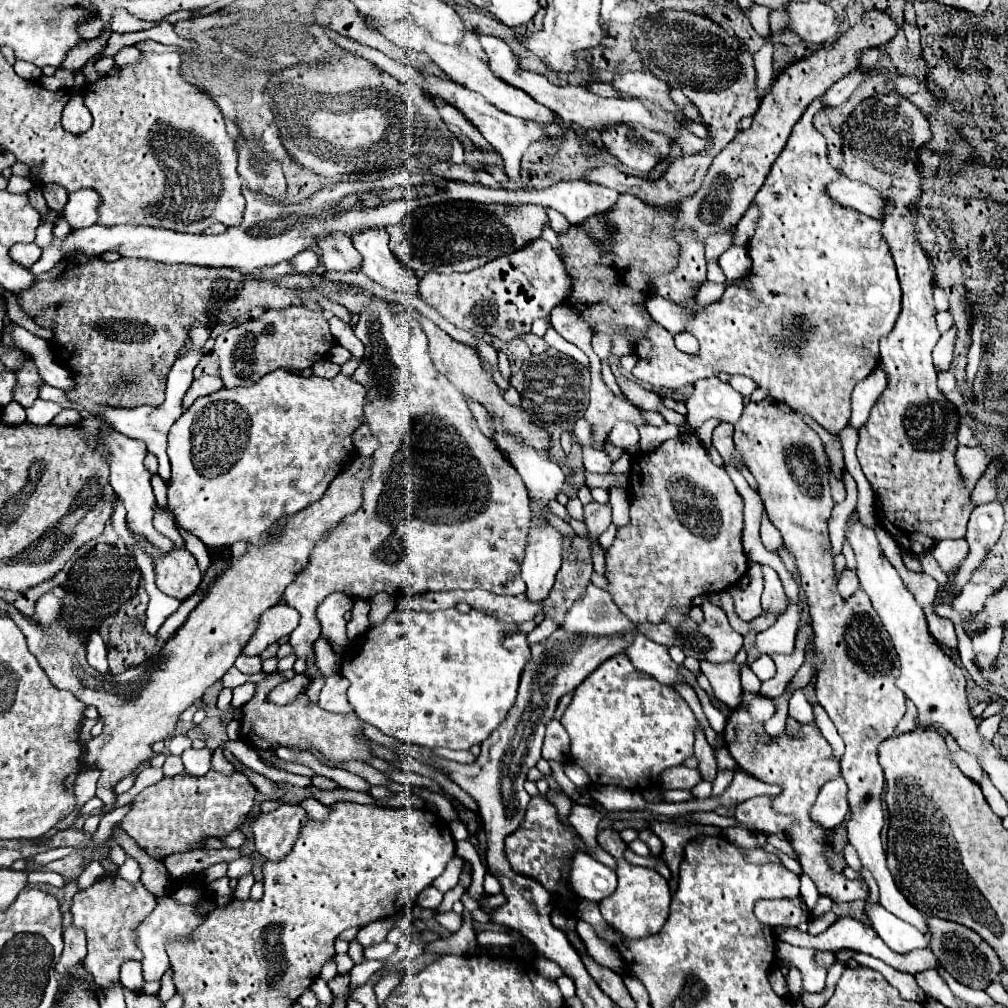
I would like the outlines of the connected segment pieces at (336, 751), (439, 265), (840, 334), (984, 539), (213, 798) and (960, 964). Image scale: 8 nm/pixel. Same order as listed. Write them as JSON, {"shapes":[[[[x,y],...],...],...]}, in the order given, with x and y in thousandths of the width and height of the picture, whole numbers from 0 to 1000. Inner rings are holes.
{"shapes":[[[[276,667],[264,669],[258,677],[254,677],[252,692],[240,700],[240,714],[236,726],[238,734],[244,734],[254,744],[276,744],[278,740],[294,742],[294,744],[312,744],[331,758],[341,758],[349,754],[365,756],[371,750],[367,742],[367,734],[361,730],[361,722],[359,722],[361,716],[351,706],[347,708],[323,706],[315,700],[315,696],[308,696],[304,687],[298,687],[284,700],[270,698],[266,694],[266,688],[270,683],[274,683],[280,677],[284,677],[284,673],[278,671]]],[[[440,200],[429,202],[405,212],[399,224],[387,224],[387,246],[405,268],[411,270],[466,270],[482,260],[508,252],[522,240],[536,236],[538,224],[544,220],[538,204],[502,204],[472,200]]],[[[806,103],[802,105],[802,109],[796,113],[796,117],[790,121],[784,137],[782,137],[782,143],[778,145],[776,153],[770,157],[764,173],[760,175],[760,181],[758,185],[754,187],[754,190],[750,192],[748,196],[748,202],[752,204],[754,208],[754,218],[750,222],[750,228],[748,228],[748,234],[744,236],[742,240],[742,252],[748,260],[746,264],[746,270],[744,274],[740,276],[740,282],[736,284],[720,284],[720,290],[718,294],[714,296],[712,302],[708,302],[708,308],[706,304],[702,306],[692,306],[689,301],[689,295],[681,299],[681,302],[677,302],[679,306],[683,306],[686,310],[688,310],[688,317],[683,321],[681,329],[687,329],[692,336],[694,347],[690,353],[685,353],[685,351],[677,351],[671,343],[669,343],[669,337],[665,333],[665,329],[661,329],[657,323],[649,323],[645,329],[643,329],[643,335],[647,337],[649,341],[649,347],[647,347],[647,353],[643,359],[633,359],[631,365],[627,367],[627,373],[637,379],[641,385],[665,385],[665,387],[677,387],[679,383],[687,383],[690,377],[694,375],[702,375],[702,373],[712,373],[714,369],[720,369],[720,371],[738,371],[742,373],[744,377],[748,377],[748,381],[752,385],[756,385],[762,393],[766,393],[768,397],[772,399],[778,399],[780,403],[784,403],[786,407],[790,407],[792,411],[796,413],[804,413],[808,419],[812,419],[815,425],[819,425],[821,429],[825,431],[831,431],[833,427],[837,427],[841,423],[841,417],[843,417],[843,391],[847,387],[847,383],[857,377],[871,361],[873,361],[873,345],[871,345],[871,339],[877,331],[883,331],[883,325],[887,323],[891,312],[893,312],[893,282],[891,282],[891,274],[889,274],[889,266],[887,266],[887,258],[885,258],[885,252],[881,248],[881,242],[879,238],[875,236],[873,232],[873,218],[869,216],[863,216],[863,214],[857,214],[845,206],[837,206],[833,202],[827,202],[821,192],[819,192],[819,183],[823,183],[825,179],[829,179],[833,173],[821,163],[821,157],[819,157],[819,139],[817,135],[806,127],[806,115],[810,113],[812,109],[806,109]]],[[[980,498],[980,500],[966,504],[957,531],[961,540],[961,550],[946,569],[946,575],[940,581],[942,587],[950,589],[954,581],[961,576],[964,567],[976,556],[978,548],[990,538],[996,518],[998,518],[996,504],[992,498]]],[[[208,764],[198,772],[183,766],[173,772],[161,772],[157,778],[141,784],[119,819],[149,849],[155,847],[155,851],[165,851],[169,847],[194,841],[196,835],[206,829],[222,829],[234,823],[250,808],[252,786],[254,782],[250,776],[236,766],[222,770]]],[[[921,909],[921,915],[923,915],[923,927],[925,927],[925,944],[950,974],[964,980],[976,980],[980,974],[984,974],[990,968],[990,964],[994,962],[992,950],[968,925],[948,915],[933,913],[927,909]]]]}

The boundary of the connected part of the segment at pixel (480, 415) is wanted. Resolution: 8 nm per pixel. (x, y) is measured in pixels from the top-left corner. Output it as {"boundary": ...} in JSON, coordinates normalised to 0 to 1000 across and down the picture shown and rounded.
{"boundary":[[[463,396],[464,403],[468,407],[470,414],[474,419],[474,424],[476,425],[477,429],[489,438],[490,437],[489,431],[484,423],[484,410],[483,407],[477,401],[473,401],[474,399],[467,398]]]}

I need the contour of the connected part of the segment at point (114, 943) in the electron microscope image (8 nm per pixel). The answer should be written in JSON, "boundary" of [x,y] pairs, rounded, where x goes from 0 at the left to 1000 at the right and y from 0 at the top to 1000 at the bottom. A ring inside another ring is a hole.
{"boundary":[[[105,867],[85,883],[77,883],[71,891],[71,917],[85,925],[87,948],[83,952],[85,964],[99,980],[119,974],[119,958],[127,952],[139,952],[141,944],[131,937],[131,923],[153,901],[153,887],[141,875],[129,877],[115,867]]]}

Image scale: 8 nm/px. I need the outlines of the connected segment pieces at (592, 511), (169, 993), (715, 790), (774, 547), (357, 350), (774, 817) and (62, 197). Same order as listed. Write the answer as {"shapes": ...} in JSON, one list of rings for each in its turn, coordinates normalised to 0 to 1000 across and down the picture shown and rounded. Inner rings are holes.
{"shapes":[[[[585,498],[579,502],[579,512],[581,512],[581,522],[589,536],[593,534],[595,528],[599,528],[607,520],[607,502],[605,500],[595,500],[595,498]]],[[[163,966],[163,968],[161,968],[161,980],[159,980],[157,988],[159,988],[161,994],[165,994],[165,992],[169,992],[173,986],[175,986],[175,982],[173,982],[173,976],[171,976],[171,972],[169,972],[169,966]]],[[[732,759],[726,764],[713,764],[710,773],[706,776],[706,790],[717,788],[732,764],[736,764]]],[[[756,516],[756,540],[764,546],[764,548],[772,548],[778,540],[776,540],[776,532],[772,530],[772,526],[764,520],[764,516]]],[[[329,313],[325,319],[327,319],[327,327],[329,327],[329,333],[333,335],[333,339],[335,339],[337,343],[341,343],[343,347],[347,347],[353,357],[357,357],[359,351],[361,351],[361,343],[359,343],[359,339],[351,333],[349,325],[347,325],[345,321],[337,321],[337,323],[335,323],[335,315],[333,315],[333,313]]],[[[752,790],[736,796],[730,802],[728,812],[738,819],[746,819],[758,825],[778,825],[786,817],[784,810],[774,810],[766,804],[762,790]]],[[[46,185],[46,187],[44,187],[44,196],[46,196],[48,204],[50,204],[52,208],[56,208],[58,212],[62,212],[63,202],[67,200],[67,194],[65,194],[63,187],[60,187],[60,185]]]]}

